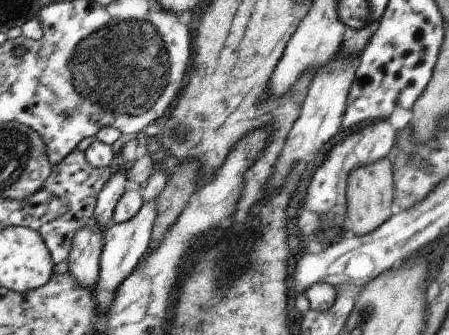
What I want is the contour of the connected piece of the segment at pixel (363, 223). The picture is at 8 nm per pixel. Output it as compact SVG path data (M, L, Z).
M390 157L382 158L378 162L366 164L350 172L346 188L347 222L350 235L364 236L376 230L393 215L391 210L392 200L394 200L393 172Z

